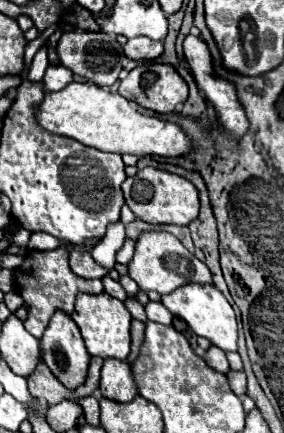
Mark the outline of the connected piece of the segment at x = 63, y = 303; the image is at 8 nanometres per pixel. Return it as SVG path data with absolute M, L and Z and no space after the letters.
M60 246L56 250L30 250L26 260L22 262L22 266L16 270L16 288L20 292L20 296L24 298L24 304L28 306L28 318L26 318L26 328L28 332L32 332L32 336L40 338L42 332L48 326L48 320L52 316L52 312L56 310L64 310L64 312L72 312L74 310L74 300L80 292L88 292L88 294L100 294L104 290L102 280L84 280L78 278L70 266L68 266L68 248Z

